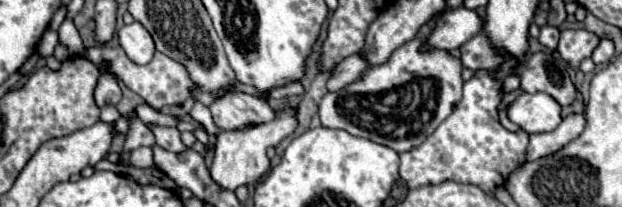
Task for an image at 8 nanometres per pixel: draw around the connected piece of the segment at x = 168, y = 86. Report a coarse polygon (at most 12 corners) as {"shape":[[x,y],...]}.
{"shape":[[89,48],[85,58],[153,108],[197,90],[187,70],[155,52],[145,66],[121,48]]}

